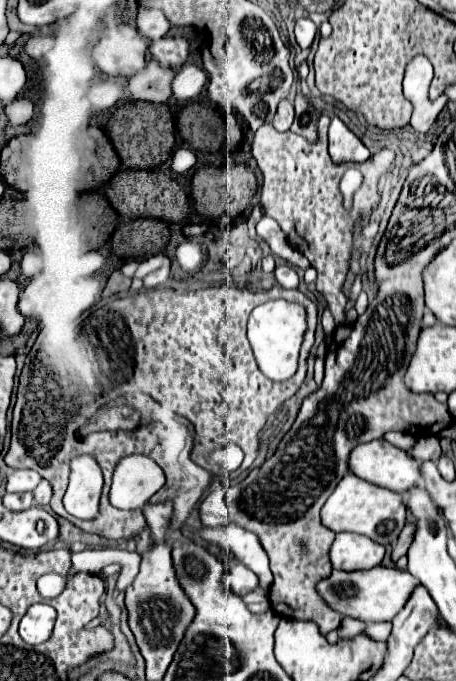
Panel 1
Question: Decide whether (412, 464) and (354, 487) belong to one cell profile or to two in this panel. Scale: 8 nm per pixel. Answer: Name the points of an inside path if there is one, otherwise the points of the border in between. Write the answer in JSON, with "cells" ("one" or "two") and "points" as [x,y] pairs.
{"cells":"two","points":[[348,471],[367,482],[371,482],[371,484],[388,488],[403,496]]}

